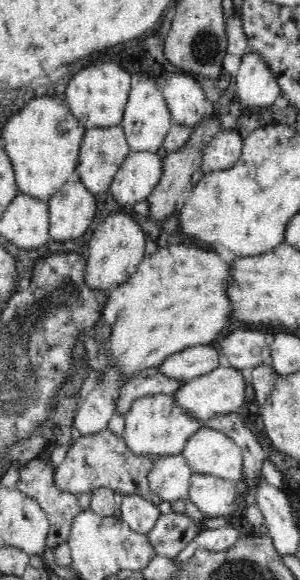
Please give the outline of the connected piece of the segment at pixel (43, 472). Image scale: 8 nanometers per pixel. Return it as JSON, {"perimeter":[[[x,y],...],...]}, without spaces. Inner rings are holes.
{"perimeter":[[[35,458],[29,461],[25,468],[20,470],[18,480],[18,489],[33,501],[38,502],[41,509],[47,515],[50,527],[47,533],[46,545],[49,549],[55,549],[57,546],[66,545],[69,540],[71,526],[75,517],[82,512],[78,503],[78,497],[75,494],[59,490],[53,481],[55,468],[49,467],[51,462],[47,458]]]}

